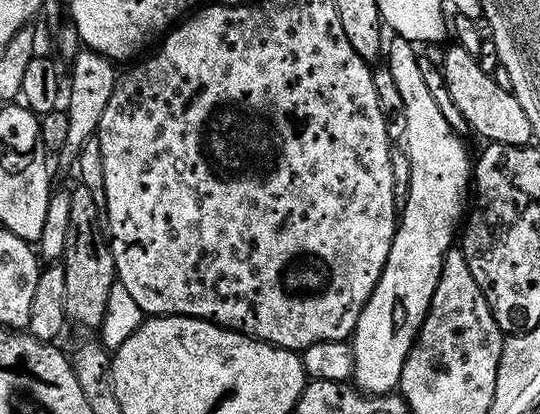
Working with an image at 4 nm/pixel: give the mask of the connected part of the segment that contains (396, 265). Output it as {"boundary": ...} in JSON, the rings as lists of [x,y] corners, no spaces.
{"boundary":[[[392,37],[392,40],[390,40],[389,43],[387,40],[386,65],[390,69],[390,74],[394,77],[395,83],[398,84],[398,93],[402,93],[402,105],[404,106],[404,112],[406,113],[406,129],[404,130],[403,142],[405,144],[408,143],[408,156],[406,156],[406,162],[408,164],[408,196],[402,201],[402,210],[399,212],[396,232],[394,233],[392,244],[390,245],[390,257],[386,257],[386,265],[382,269],[382,277],[376,283],[374,290],[370,293],[370,297],[366,301],[366,305],[362,309],[362,313],[356,322],[356,330],[353,331],[350,336],[352,362],[354,364],[354,383],[359,390],[368,395],[386,395],[397,390],[400,374],[402,373],[402,365],[406,361],[408,351],[412,348],[412,344],[416,341],[416,335],[420,332],[420,326],[428,312],[432,294],[438,285],[438,277],[440,276],[440,270],[442,269],[444,254],[448,252],[449,247],[453,246],[454,239],[452,239],[452,234],[454,234],[455,231],[457,234],[458,224],[462,219],[462,211],[460,215],[460,187],[466,186],[467,183],[469,186],[470,172],[474,167],[473,160],[471,158],[468,160],[468,151],[464,148],[464,143],[462,141],[464,139],[461,138],[459,134],[452,131],[450,125],[446,123],[446,119],[442,117],[442,112],[438,109],[437,102],[434,101],[433,97],[430,97],[430,92],[426,89],[425,80],[418,69],[418,61],[416,60],[417,54],[417,48],[406,39]]]}

